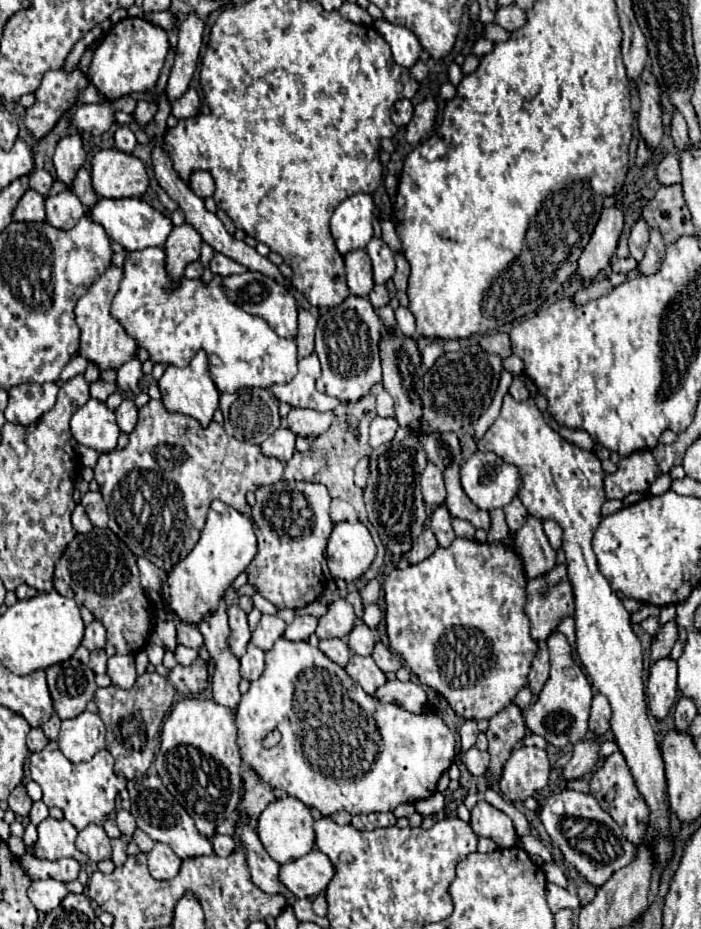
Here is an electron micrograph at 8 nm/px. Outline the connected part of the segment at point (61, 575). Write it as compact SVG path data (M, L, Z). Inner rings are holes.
M93 527L87 535L77 533L55 563L53 585L63 597L71 597L77 605L87 607L107 629L107 657L135 655L147 645L147 635L153 631L153 605L139 585L135 555L125 543L121 543L121 539L117 539L117 535L113 535L111 529Z

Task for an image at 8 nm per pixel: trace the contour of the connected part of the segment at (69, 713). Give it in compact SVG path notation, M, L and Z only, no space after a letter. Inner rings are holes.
M71 657L65 663L49 667L45 673L55 713L61 719L73 719L81 715L97 689L93 671Z

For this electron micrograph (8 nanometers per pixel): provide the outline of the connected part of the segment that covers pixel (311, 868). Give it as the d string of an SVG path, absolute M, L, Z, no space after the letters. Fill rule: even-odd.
M313 849L307 855L283 863L279 869L279 883L287 887L297 899L315 897L325 891L329 879L333 877L333 865L327 855Z

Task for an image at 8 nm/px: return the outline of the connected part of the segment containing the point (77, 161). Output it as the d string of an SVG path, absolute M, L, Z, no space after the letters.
M81 135L63 137L53 155L57 179L71 185L75 173L85 163L85 157L87 157L87 151L85 151L85 143L83 143Z

